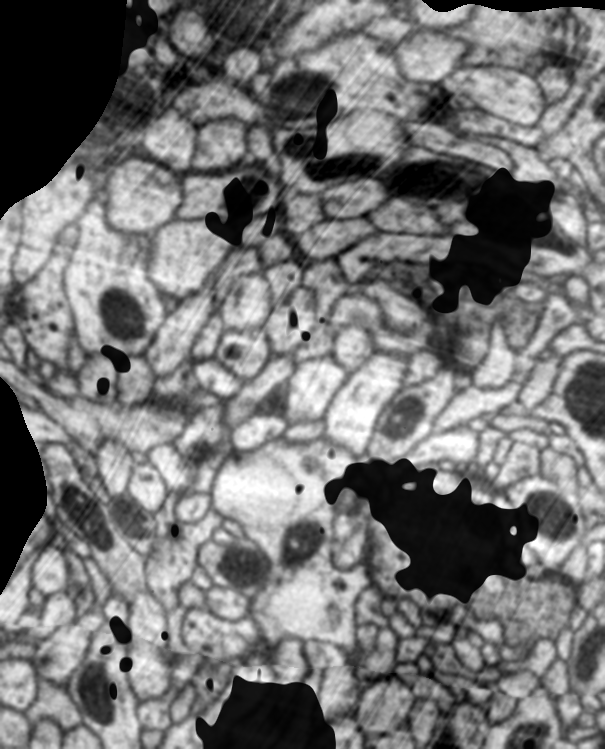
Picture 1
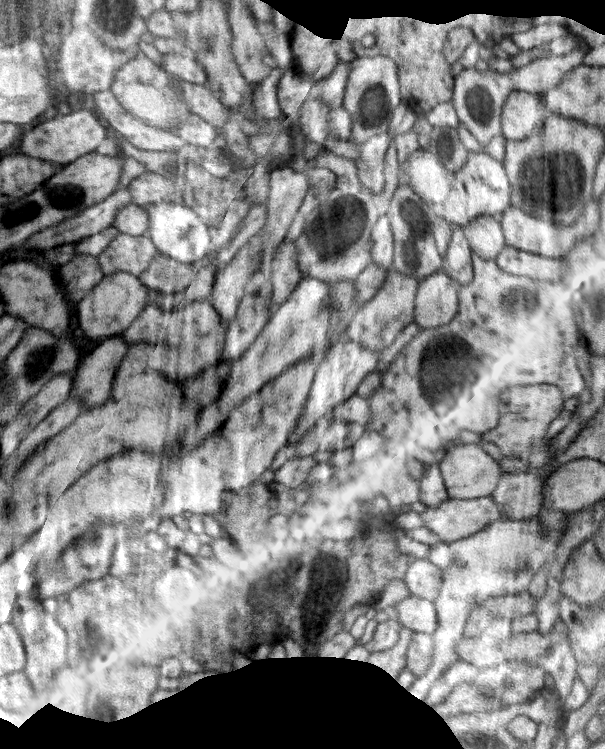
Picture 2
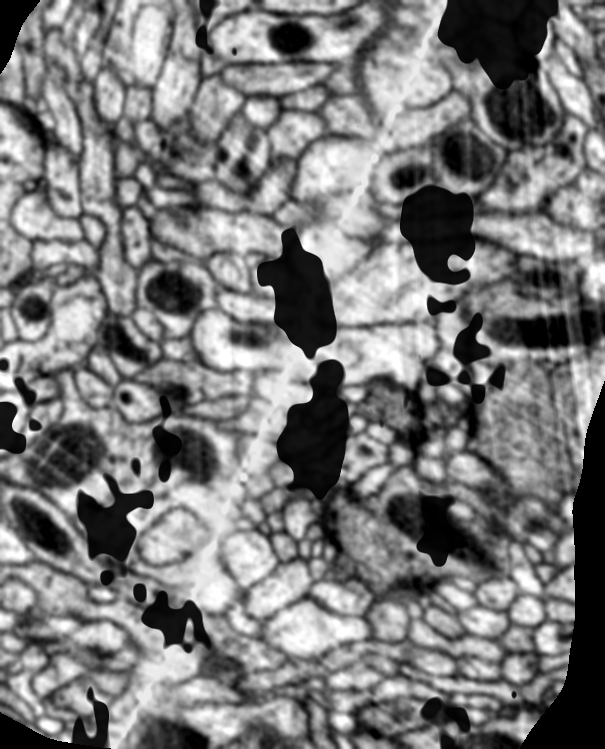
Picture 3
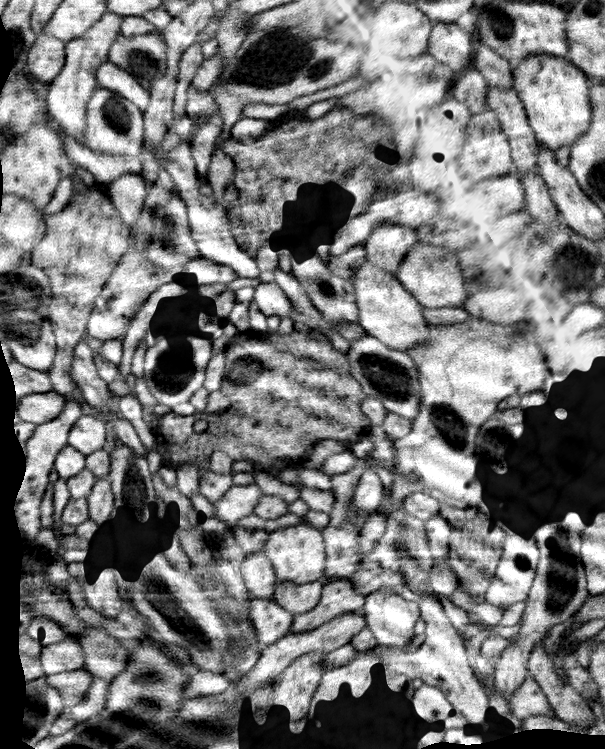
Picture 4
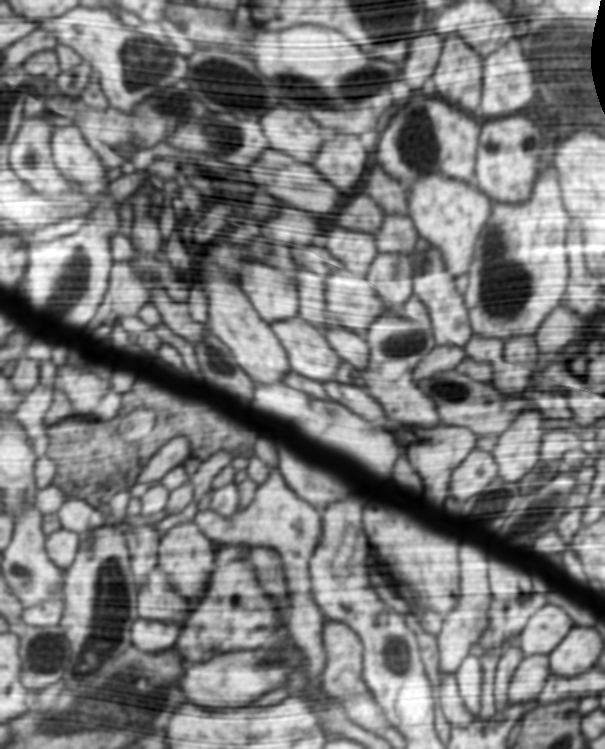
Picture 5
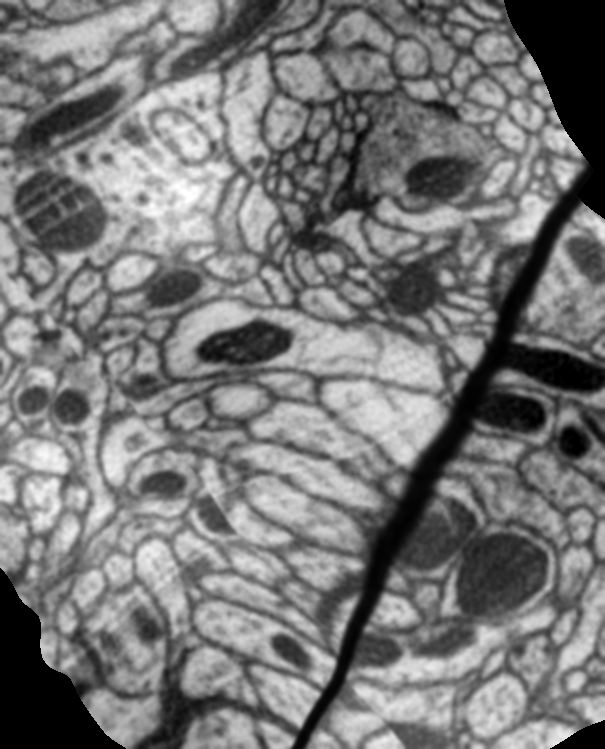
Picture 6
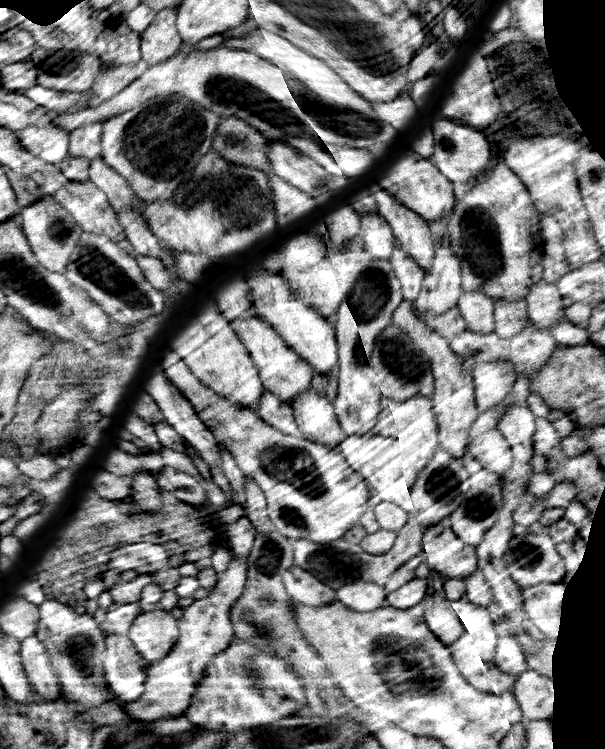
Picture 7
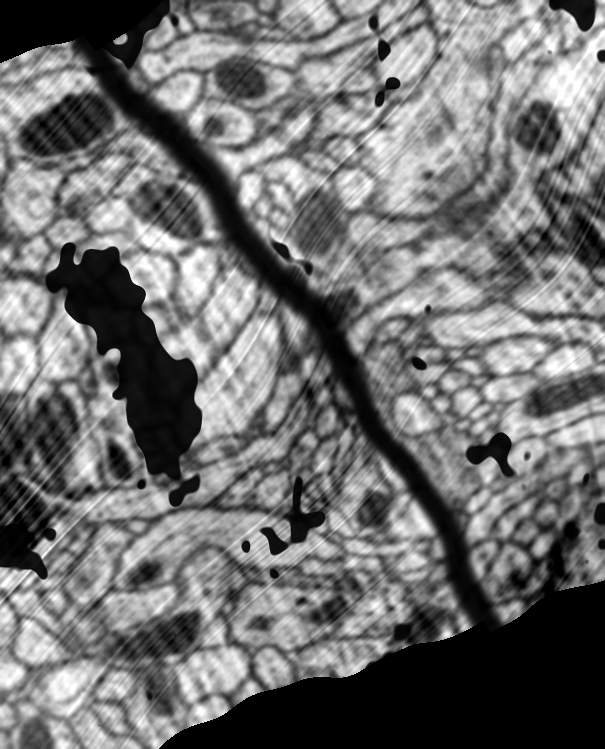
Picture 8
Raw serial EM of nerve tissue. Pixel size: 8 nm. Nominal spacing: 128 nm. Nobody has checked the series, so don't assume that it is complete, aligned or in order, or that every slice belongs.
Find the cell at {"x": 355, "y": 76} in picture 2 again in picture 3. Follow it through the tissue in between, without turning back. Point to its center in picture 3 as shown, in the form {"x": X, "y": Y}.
{"x": 31, "y": 215}

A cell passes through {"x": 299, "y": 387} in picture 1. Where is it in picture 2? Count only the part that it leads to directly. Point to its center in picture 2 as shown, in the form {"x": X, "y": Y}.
{"x": 178, "y": 344}

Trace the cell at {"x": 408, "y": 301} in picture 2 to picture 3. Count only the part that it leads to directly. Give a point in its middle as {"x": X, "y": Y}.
{"x": 182, "y": 383}

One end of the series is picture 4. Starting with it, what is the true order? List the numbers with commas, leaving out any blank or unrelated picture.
4, 1, 5, 8, 7, 6, 3, 2

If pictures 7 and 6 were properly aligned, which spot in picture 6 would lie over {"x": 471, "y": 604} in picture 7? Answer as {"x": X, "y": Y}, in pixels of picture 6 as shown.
{"x": 19, "y": 311}

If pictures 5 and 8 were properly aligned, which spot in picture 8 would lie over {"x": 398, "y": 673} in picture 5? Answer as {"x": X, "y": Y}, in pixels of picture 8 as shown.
{"x": 549, "y": 117}

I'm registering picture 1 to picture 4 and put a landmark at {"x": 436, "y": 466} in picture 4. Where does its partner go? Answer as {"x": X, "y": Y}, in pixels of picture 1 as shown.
{"x": 301, "y": 602}

